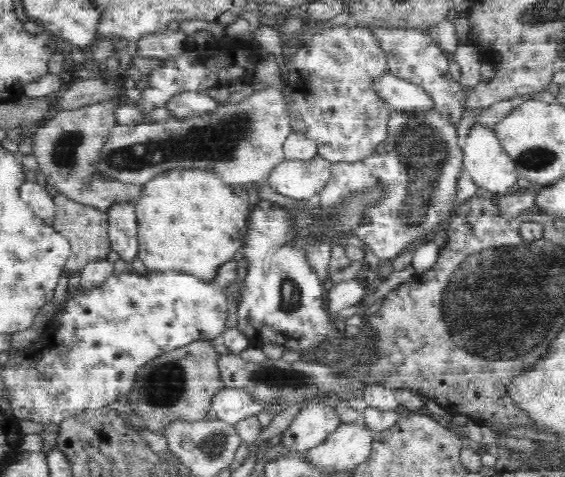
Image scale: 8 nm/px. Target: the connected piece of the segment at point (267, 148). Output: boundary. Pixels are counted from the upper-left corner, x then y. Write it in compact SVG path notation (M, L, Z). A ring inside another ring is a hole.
M262 86L262 88L254 89L252 95L247 96L240 102L237 103L220 103L218 106L207 113L201 115L190 115L189 117L179 119L176 117L169 118L168 120L163 120L162 122L156 120L154 122L143 121L140 124L133 125L122 125L117 124L111 131L107 138L107 141L102 146L100 154L94 165L96 165L96 170L99 170L99 174L103 174L106 178L118 179L118 181L124 181L125 183L147 183L151 181L152 178L167 172L168 170L176 168L192 168L192 169L202 169L202 170L213 170L213 172L218 173L218 176L229 185L232 186L248 186L253 182L263 182L268 177L269 174L274 170L275 166L278 166L285 158L284 154L284 141L288 138L288 135L293 131L291 127L291 122L288 118L288 109L286 101L284 100L283 94L279 89Z

